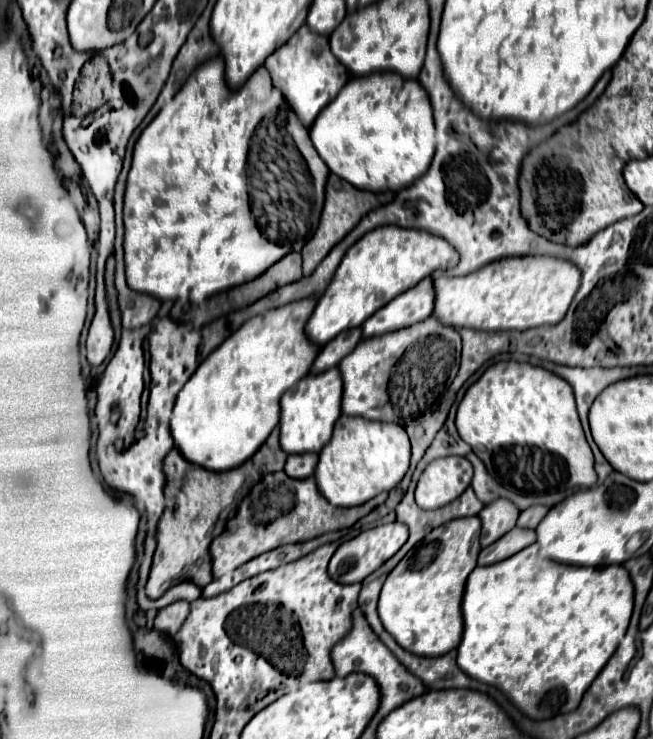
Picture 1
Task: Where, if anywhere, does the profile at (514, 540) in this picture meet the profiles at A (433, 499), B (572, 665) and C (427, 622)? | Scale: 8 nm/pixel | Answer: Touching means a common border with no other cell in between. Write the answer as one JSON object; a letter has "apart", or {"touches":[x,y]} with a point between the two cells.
{"A":"apart","B":{"touches":[507,558]},"C":{"touches":[477,556]}}

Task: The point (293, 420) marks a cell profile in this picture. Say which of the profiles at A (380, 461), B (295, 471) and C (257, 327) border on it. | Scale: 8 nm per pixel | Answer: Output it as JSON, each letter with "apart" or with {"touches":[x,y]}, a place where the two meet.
{"A":{"touches":[331,434]},"B":{"touches":[302,453]},"C":{"touches":[283,394]}}

